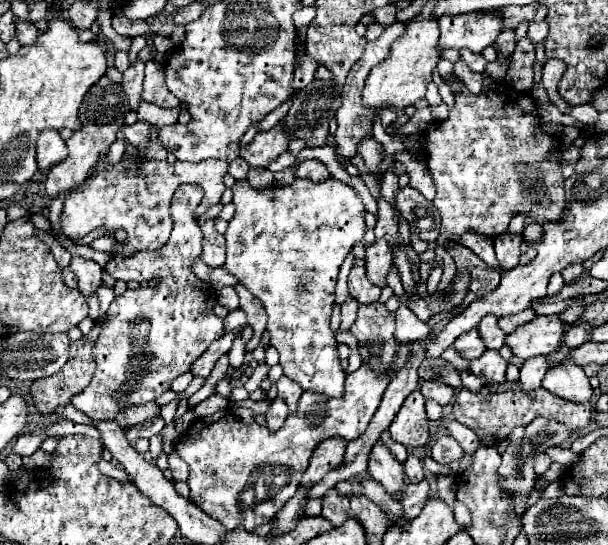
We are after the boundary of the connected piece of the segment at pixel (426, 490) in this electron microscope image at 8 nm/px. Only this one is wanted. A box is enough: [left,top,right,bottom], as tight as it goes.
[394,479,430,523]

